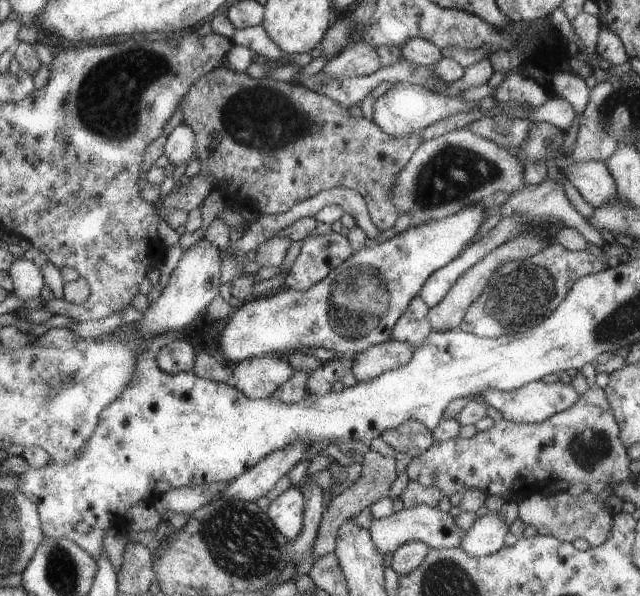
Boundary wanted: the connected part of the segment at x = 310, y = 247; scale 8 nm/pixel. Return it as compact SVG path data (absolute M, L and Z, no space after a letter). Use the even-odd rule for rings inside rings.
M332 231L326 235L307 235L284 283L290 289L307 290L353 254L349 240L341 233Z

